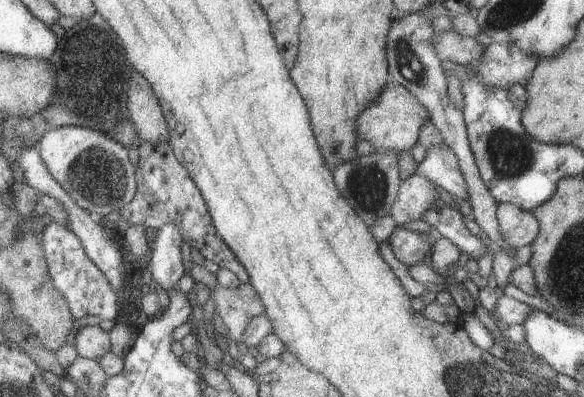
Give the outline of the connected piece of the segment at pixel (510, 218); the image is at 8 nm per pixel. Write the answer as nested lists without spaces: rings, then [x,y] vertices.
[[[508,202],[497,203],[495,206],[497,228],[507,245],[510,248],[530,245],[539,228],[532,212],[520,209]]]

